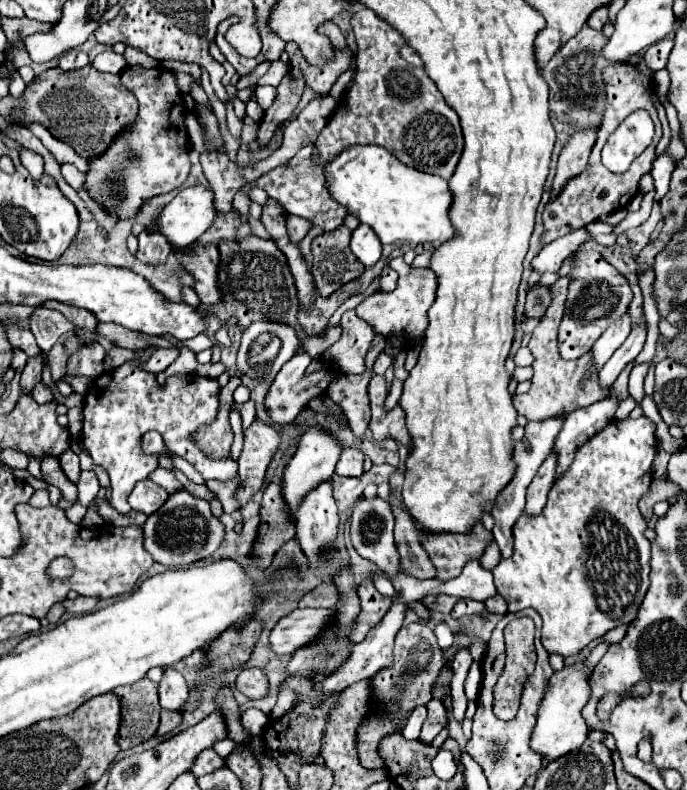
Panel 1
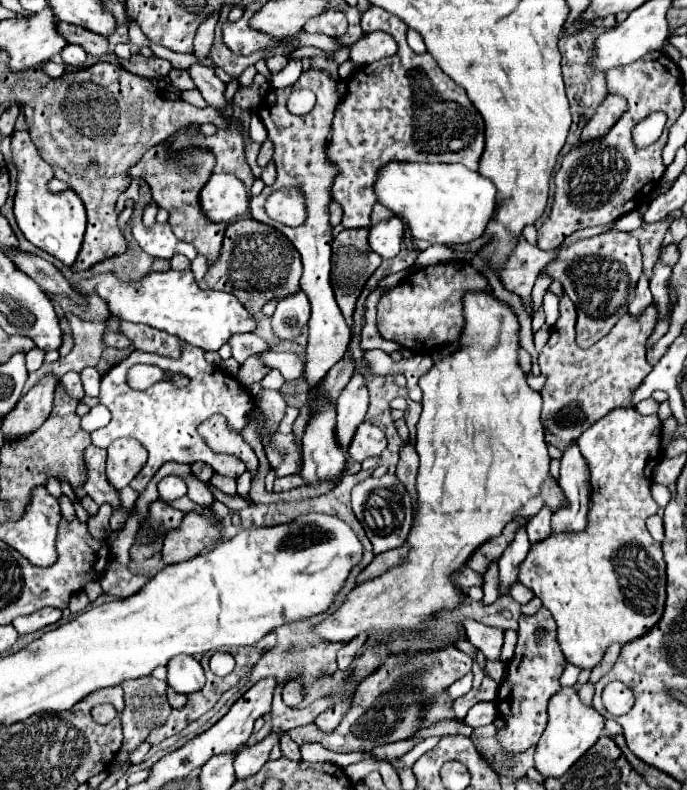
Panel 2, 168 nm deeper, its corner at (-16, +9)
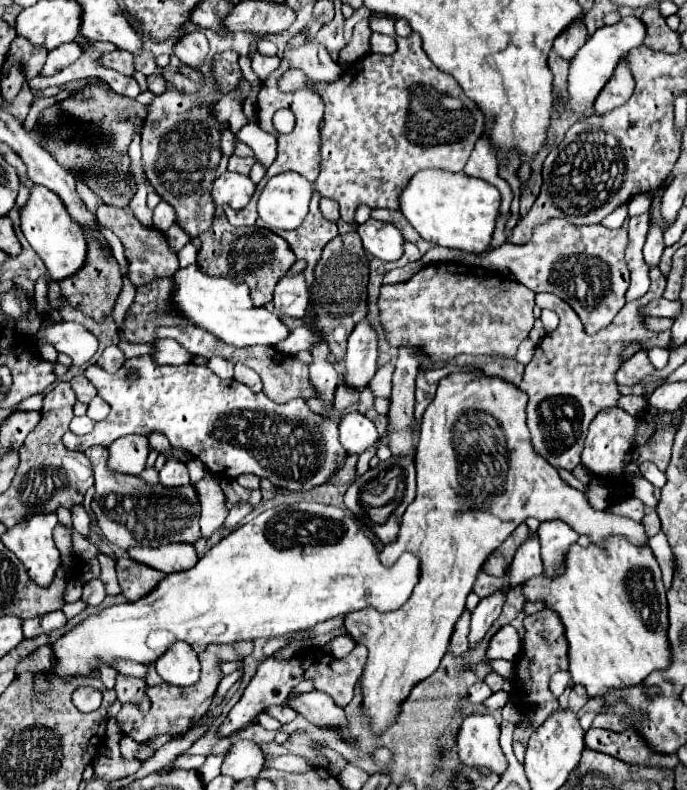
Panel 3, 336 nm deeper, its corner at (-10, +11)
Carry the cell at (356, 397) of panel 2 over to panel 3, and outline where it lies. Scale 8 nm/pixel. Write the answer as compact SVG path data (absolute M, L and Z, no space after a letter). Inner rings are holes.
M362 319L348 339L348 353L344 357L346 365L344 383L362 391L378 369L376 359L378 359L378 335L370 321Z

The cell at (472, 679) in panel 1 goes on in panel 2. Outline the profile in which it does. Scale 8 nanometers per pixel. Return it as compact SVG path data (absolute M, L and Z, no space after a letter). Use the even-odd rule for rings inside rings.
M464 619L464 629L468 635L470 643L478 643L478 647L482 649L482 653L486 655L486 659L490 661L500 661L500 649L504 643L504 631L496 629L496 627L488 627L482 625L474 619Z

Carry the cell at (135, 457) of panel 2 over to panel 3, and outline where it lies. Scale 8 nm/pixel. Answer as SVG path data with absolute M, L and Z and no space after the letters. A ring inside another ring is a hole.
M126 435L122 439L116 439L108 447L108 451L110 451L108 467L112 471L140 475L140 471L146 467L150 445L148 445L148 437L144 435Z

